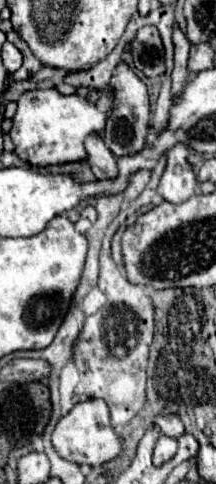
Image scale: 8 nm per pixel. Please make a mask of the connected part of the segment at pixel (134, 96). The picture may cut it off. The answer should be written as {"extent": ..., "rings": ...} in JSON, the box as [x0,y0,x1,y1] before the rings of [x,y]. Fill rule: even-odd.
{"extent":[103,62,149,154],"rings":[[[119,62],[113,78],[107,84],[109,90],[109,100],[113,104],[111,112],[107,114],[107,124],[103,130],[103,138],[107,148],[115,154],[133,154],[139,152],[145,146],[145,138],[147,138],[147,130],[149,130],[149,94],[147,94],[147,86],[139,80],[139,76],[125,64]]]}

